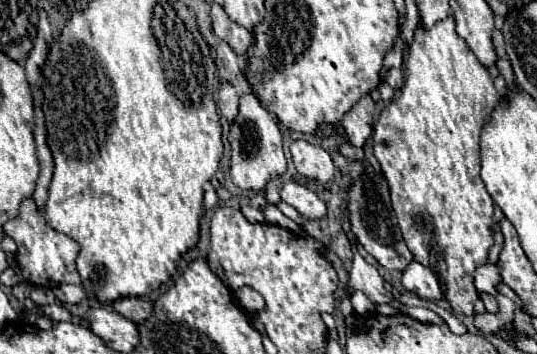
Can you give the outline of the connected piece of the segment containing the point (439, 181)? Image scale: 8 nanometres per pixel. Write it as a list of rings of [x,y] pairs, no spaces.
[[[447,16],[447,20],[439,20],[439,24],[433,24],[431,28],[417,24],[411,56],[405,64],[405,86],[381,112],[373,132],[375,158],[389,182],[391,202],[403,240],[417,262],[431,266],[441,274],[447,284],[445,298],[457,314],[467,316],[473,314],[473,302],[479,298],[479,292],[473,286],[473,272],[479,264],[485,264],[487,250],[493,244],[493,200],[481,180],[479,134],[499,100],[491,74],[455,32],[455,18]]]

